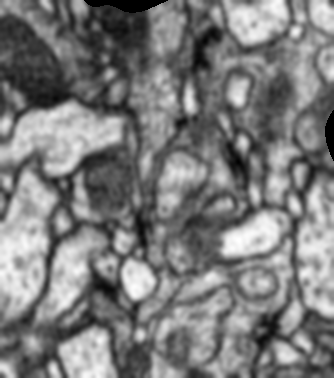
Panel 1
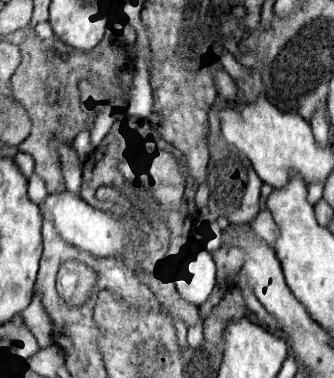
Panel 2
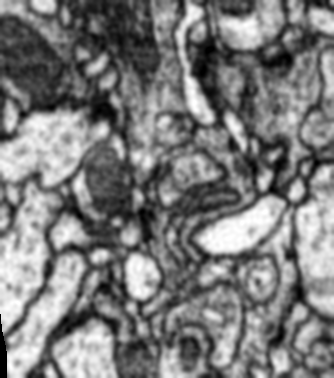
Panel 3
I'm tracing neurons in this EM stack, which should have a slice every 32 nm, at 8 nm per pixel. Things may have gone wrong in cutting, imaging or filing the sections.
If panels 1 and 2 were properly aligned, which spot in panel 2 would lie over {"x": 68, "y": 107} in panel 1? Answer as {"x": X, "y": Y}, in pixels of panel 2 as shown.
{"x": 265, "y": 109}

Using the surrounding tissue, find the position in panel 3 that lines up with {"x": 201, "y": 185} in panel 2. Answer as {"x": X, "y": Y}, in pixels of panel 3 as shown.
{"x": 138, "y": 186}

